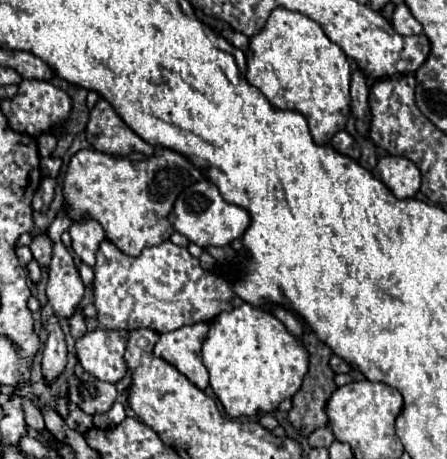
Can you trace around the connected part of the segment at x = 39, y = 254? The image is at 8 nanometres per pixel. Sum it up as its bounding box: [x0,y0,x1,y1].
[29,233,51,267]

